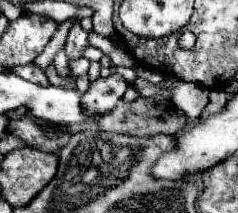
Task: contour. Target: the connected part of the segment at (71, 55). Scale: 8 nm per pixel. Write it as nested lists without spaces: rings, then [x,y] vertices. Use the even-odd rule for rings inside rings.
[[[73,19],[73,25],[71,25],[69,37],[67,37],[67,45],[65,45],[65,53],[67,53],[67,59],[69,61],[83,57],[85,49],[89,47],[87,37],[89,37],[89,33],[81,27],[81,21],[79,19]]]

